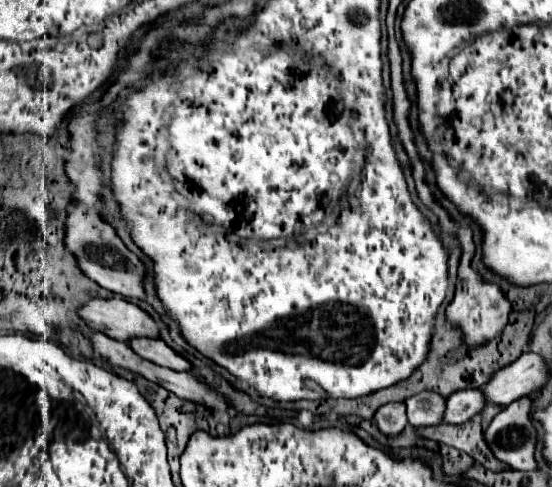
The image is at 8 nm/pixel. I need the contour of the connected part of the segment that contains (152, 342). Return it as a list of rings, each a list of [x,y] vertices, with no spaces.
[[[141,337],[141,339],[131,339],[129,345],[133,347],[133,351],[137,355],[141,355],[143,359],[149,359],[149,361],[161,365],[161,367],[169,367],[169,369],[175,369],[175,371],[189,371],[193,367],[183,355],[179,355],[175,349],[171,349],[161,339]]]

